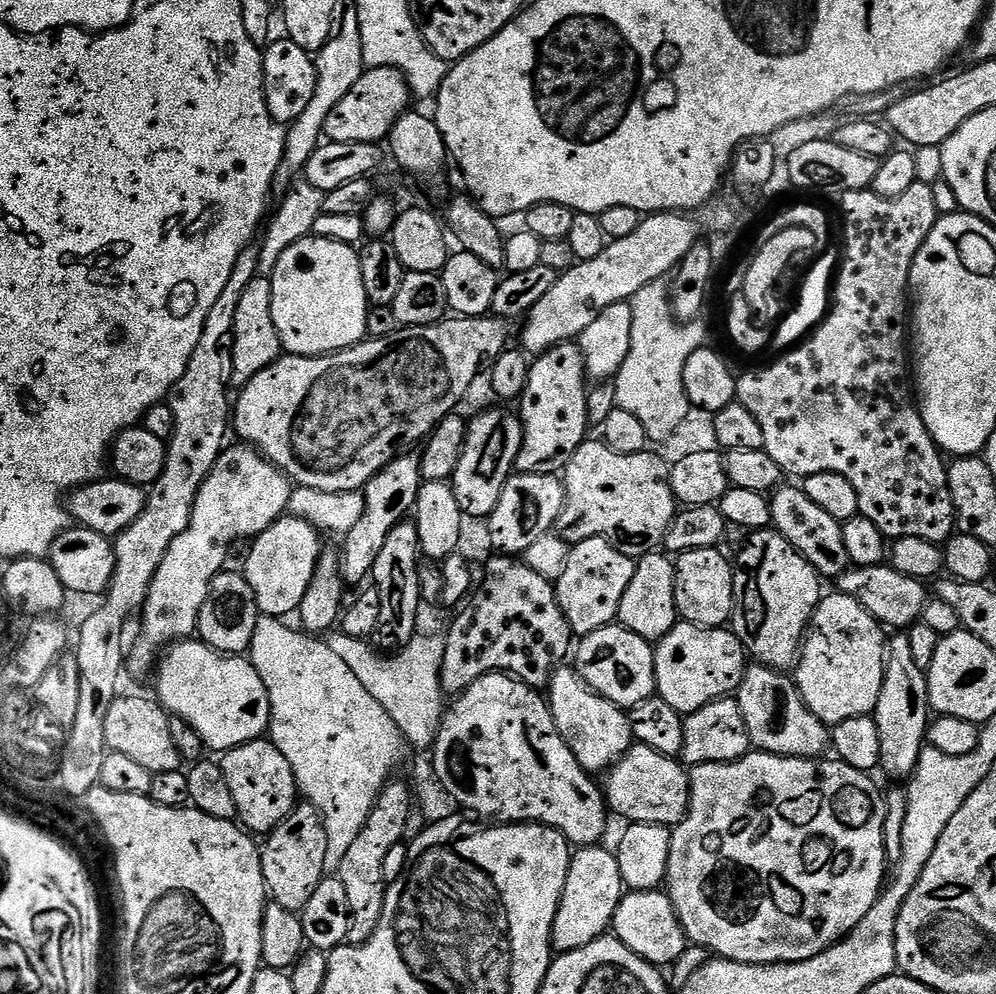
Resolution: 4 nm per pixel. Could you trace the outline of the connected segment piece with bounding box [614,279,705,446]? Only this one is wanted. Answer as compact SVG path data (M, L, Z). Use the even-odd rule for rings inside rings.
M655 280L650 286L642 286L638 294L630 301L634 314L634 326L630 329L630 354L626 354L626 362L622 362L619 374L614 378L616 385L616 407L634 414L642 427L646 429L649 441L653 445L664 446L682 425L682 420L689 410L688 395L684 385L686 358L694 354L705 343L704 328L700 322L681 322L672 311L670 303L670 288L665 281Z

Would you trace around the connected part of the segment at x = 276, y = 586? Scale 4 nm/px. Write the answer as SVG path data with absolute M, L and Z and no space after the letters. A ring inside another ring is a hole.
M288 514L275 520L261 536L251 541L252 549L242 571L250 582L250 590L254 590L256 605L263 615L288 618L291 612L293 615L299 609L320 560L320 539L321 533L310 522Z

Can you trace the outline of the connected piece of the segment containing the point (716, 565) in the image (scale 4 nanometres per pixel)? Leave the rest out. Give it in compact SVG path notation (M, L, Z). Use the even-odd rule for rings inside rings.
M719 547L706 550L681 552L675 557L676 566L676 611L679 619L699 628L722 628L731 621L734 598L734 564L720 553Z

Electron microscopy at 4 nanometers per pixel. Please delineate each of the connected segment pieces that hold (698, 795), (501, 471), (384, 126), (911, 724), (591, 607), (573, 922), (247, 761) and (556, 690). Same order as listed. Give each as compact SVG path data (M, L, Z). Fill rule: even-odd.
M752 750L749 751L747 756L740 760L731 760L729 764L697 764L691 769L688 778L688 785L690 786L688 812L684 815L684 821L671 829L672 841L670 842L670 858L668 859L668 874L666 877L668 897L672 899L672 905L676 908L680 924L684 928L684 934L691 943L701 944L703 948L709 948L717 957L742 962L743 964L796 964L800 960L809 960L816 953L823 952L829 944L833 943L834 937L843 938L848 935L857 912L854 905L844 904L841 906L840 913L837 914L836 921L833 924L820 924L817 928L816 912L810 905L798 905L796 913L788 905L795 902L796 892L802 891L803 888L808 892L812 892L816 888L814 877L808 876L804 880L804 871L807 868L844 868L840 873L824 872L821 874L820 880L824 884L840 883L841 898L853 900L854 903L860 904L861 909L869 908L873 900L877 899L878 887L876 888L876 884L881 883L880 885L883 885L886 880L886 872L884 876L886 864L884 855L885 793L876 789L876 784L872 781L873 777L869 773L854 770L854 766L850 766L838 758L828 759L807 760L806 758L794 758L793 756L775 756L769 752Z
M484 412L470 420L468 437L450 481L465 517L483 521L498 506L498 498L502 498L502 490L516 466L521 435L520 417L513 413L511 416L508 412Z
M369 68L354 82L354 90L330 110L330 118L324 123L324 136L331 143L338 142L366 142L380 144L387 141L394 122L409 111L410 93L404 75L392 68Z
M896 634L887 641L886 659L884 662L884 681L882 694L878 694L878 706L874 719L878 726L878 738L882 738L882 758L880 768L888 776L893 776L893 781L900 782L911 777L916 770L916 763L926 747L928 738L928 725L930 723L930 705L928 703L928 678L926 672L918 668L914 662L913 651L910 650L910 638L906 634Z
M600 536L571 545L566 570L562 570L562 578L555 581L554 587L562 614L577 637L583 638L594 630L602 630L619 617L622 594L626 594L626 586L630 586L635 569L633 557L622 554Z
M604 846L577 847L572 853L570 870L566 874L558 914L552 923L553 949L557 953L569 952L599 940L611 929L614 914L625 895L624 879L618 870L615 851L608 849L607 852Z
M271 739L251 740L249 744L230 749L223 753L222 767L226 774L226 783L230 785L230 794L234 794L234 806L239 823L249 833L257 834L256 832L261 832L261 834L267 834L273 832L296 807L298 789L294 770L290 770L290 762L286 762L286 758L282 758L282 754L272 745Z
M561 666L553 672L546 689L546 699L548 709L552 711L554 726L558 726L558 734L562 734L574 758L578 758L578 762L588 773L607 773L632 747L634 741L628 712L596 693L577 674L575 667Z

